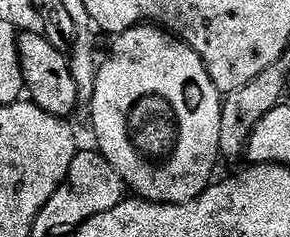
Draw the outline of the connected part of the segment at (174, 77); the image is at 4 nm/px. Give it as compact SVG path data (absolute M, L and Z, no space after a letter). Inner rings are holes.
M157 25L132 27L131 30L116 36L112 43L113 48L110 49L105 63L103 59L103 62L97 68L97 80L93 90L91 110L93 110L93 135L97 138L96 150L100 151L103 157L118 170L134 196L147 199L151 203L186 203L195 197L199 197L207 190L209 184L214 182L213 170L217 167L217 161L219 162L222 158L219 145L219 127L223 96L211 81L205 63L176 35Z

